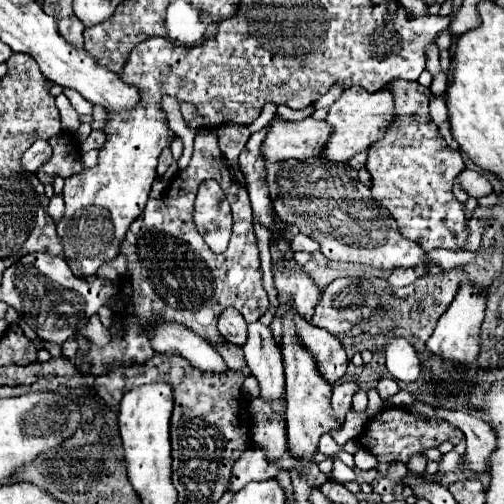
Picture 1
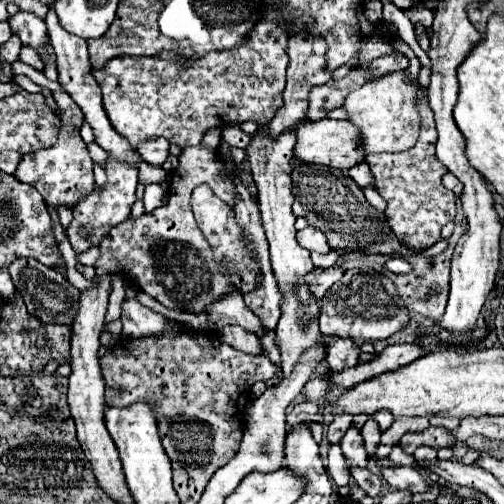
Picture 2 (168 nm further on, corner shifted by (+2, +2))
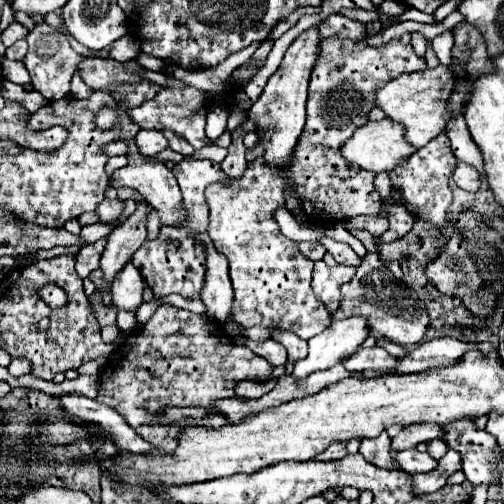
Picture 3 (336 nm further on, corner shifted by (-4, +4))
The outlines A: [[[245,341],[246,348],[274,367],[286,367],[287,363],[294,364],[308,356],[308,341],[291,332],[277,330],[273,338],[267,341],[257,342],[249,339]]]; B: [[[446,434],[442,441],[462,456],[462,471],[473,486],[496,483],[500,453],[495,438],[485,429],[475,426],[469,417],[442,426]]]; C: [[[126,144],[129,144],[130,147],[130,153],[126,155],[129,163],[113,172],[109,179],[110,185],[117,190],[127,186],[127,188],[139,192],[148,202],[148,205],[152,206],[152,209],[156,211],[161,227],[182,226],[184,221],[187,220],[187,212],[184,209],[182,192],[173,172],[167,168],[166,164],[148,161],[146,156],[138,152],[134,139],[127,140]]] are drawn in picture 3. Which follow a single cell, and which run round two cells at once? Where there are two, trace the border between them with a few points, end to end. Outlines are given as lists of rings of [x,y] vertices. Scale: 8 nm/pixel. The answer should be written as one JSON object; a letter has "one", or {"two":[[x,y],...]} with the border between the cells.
{"A":{"two":[[271,339],[275,339],[284,347],[287,352],[288,362]]},"B":"one","C":"one"}

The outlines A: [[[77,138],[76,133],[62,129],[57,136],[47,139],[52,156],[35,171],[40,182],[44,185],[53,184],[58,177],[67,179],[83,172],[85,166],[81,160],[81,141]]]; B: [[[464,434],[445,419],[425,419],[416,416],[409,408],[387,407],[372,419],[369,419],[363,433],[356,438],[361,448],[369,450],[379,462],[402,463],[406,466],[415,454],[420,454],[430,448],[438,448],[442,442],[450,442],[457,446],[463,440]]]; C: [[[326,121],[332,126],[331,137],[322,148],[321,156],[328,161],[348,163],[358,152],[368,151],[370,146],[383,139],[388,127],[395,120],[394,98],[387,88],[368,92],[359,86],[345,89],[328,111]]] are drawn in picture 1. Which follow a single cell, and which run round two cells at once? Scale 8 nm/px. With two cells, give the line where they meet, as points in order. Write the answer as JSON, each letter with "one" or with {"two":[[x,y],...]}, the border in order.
{"A":"one","B":"one","C":"one"}

